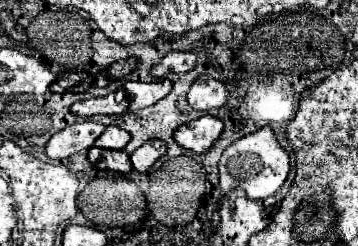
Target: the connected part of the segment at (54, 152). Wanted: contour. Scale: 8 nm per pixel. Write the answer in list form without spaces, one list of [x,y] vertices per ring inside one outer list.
[[[93,120],[67,126],[49,140],[45,152],[53,160],[63,160],[77,152],[87,152],[95,144],[97,136],[101,136],[103,130],[105,126]]]

